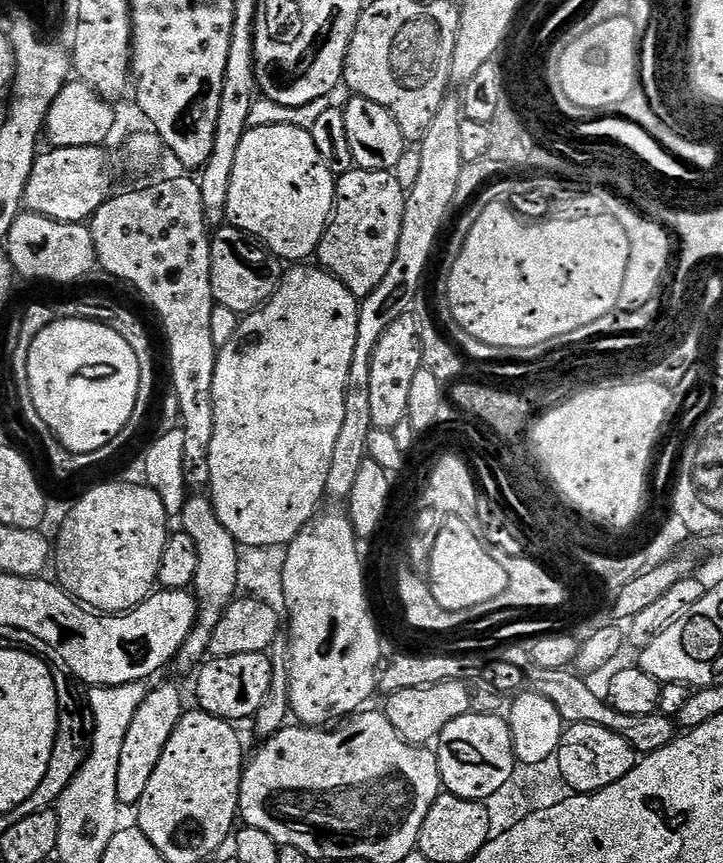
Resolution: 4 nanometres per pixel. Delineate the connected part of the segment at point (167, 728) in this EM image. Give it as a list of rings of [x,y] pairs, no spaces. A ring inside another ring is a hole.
[[[172,684],[153,687],[142,706],[138,706],[138,714],[134,714],[130,730],[126,730],[126,743],[122,745],[122,759],[118,762],[118,798],[121,805],[139,805],[150,783],[150,774],[154,774],[154,766],[158,766],[158,758],[162,758],[162,750],[166,742],[170,742],[170,734],[174,734],[174,726],[178,726],[185,711],[184,700]]]

